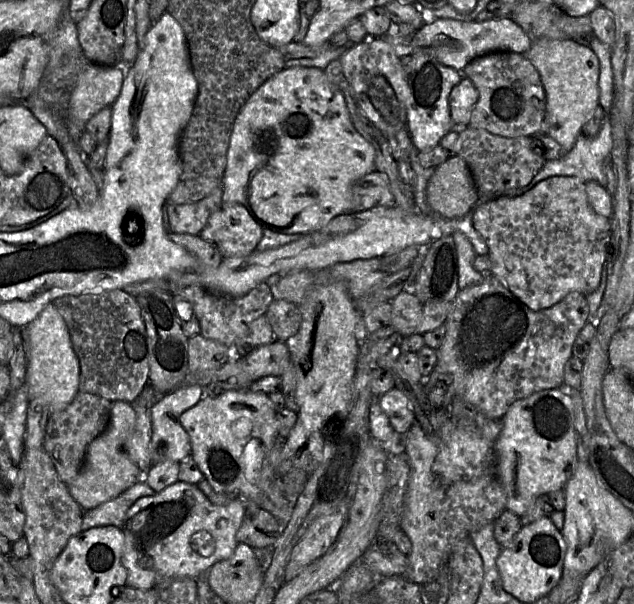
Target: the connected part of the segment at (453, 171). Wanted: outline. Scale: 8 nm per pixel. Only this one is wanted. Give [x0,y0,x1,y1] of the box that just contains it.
[427,156,477,219]

